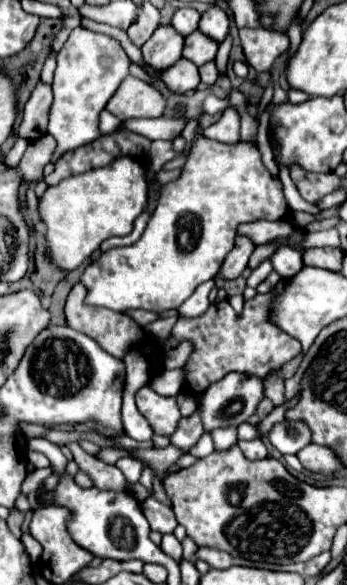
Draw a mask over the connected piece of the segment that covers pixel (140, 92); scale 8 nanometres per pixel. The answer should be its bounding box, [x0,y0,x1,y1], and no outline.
[106,76,166,120]

